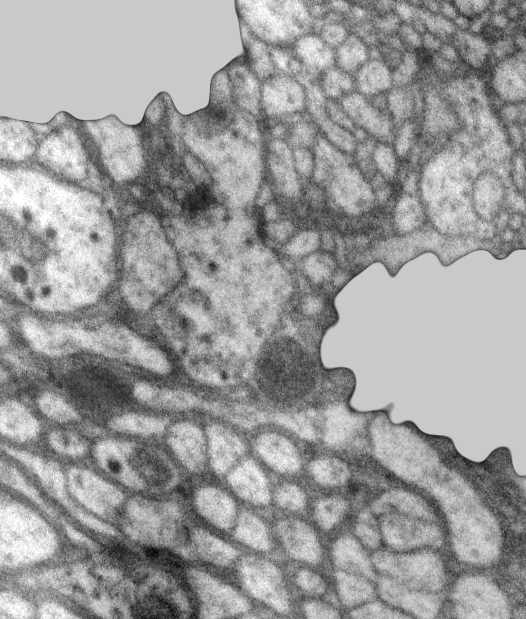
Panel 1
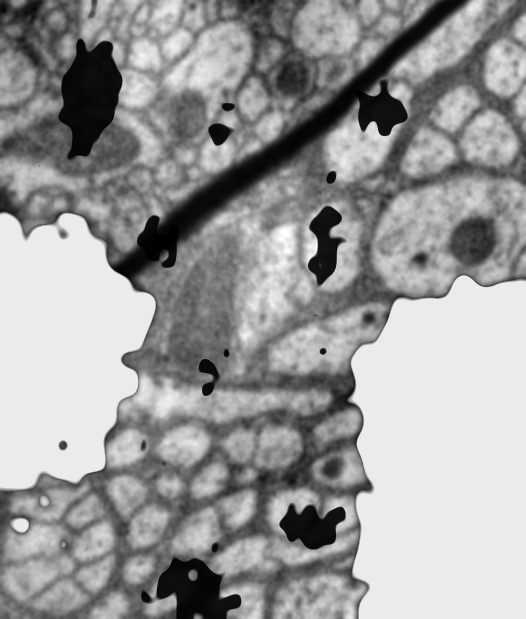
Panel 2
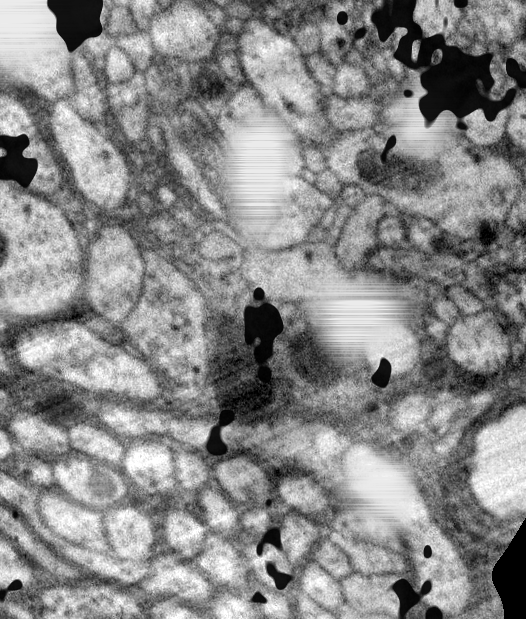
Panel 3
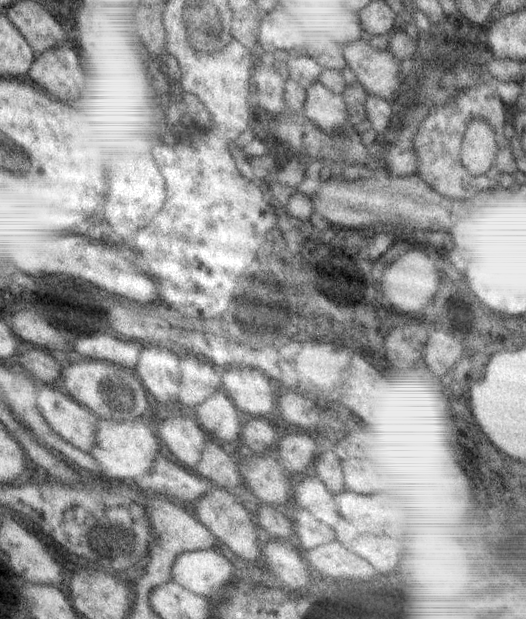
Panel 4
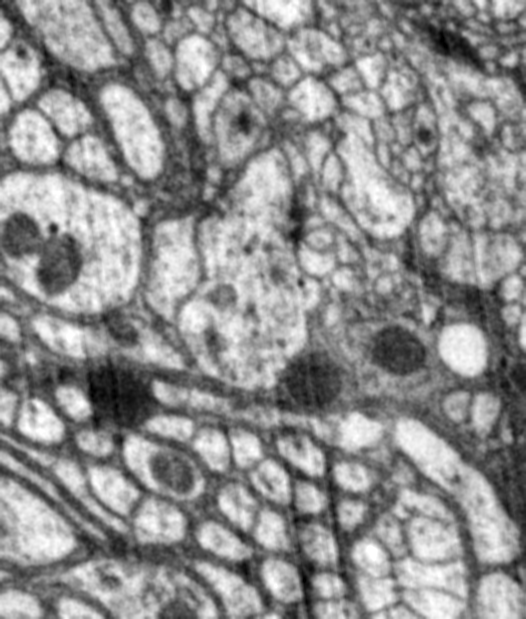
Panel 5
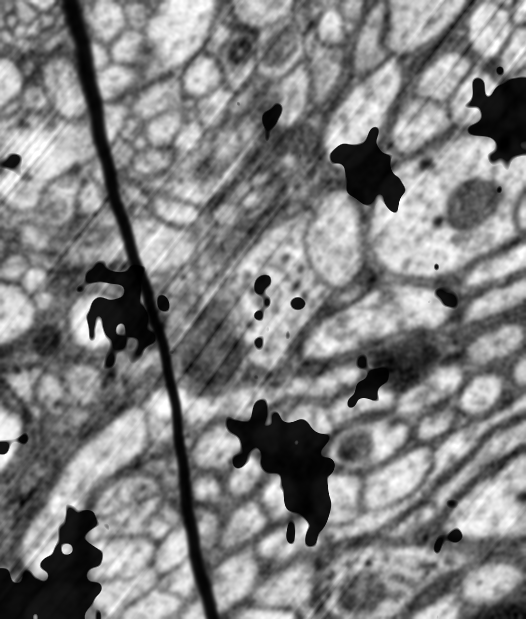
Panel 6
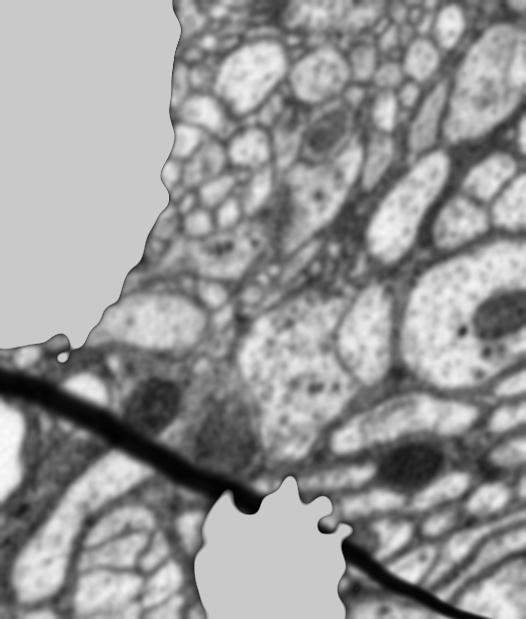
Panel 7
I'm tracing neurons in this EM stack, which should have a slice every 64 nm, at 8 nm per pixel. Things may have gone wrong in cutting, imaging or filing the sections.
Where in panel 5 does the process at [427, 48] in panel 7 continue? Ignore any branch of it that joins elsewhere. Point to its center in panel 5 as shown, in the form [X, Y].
[140, 16]

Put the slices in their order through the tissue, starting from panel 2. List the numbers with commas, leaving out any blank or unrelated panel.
2, 3, 6, 7, 4, 1, 5

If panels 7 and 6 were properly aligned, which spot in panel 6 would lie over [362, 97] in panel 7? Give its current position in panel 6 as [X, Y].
[309, 19]

